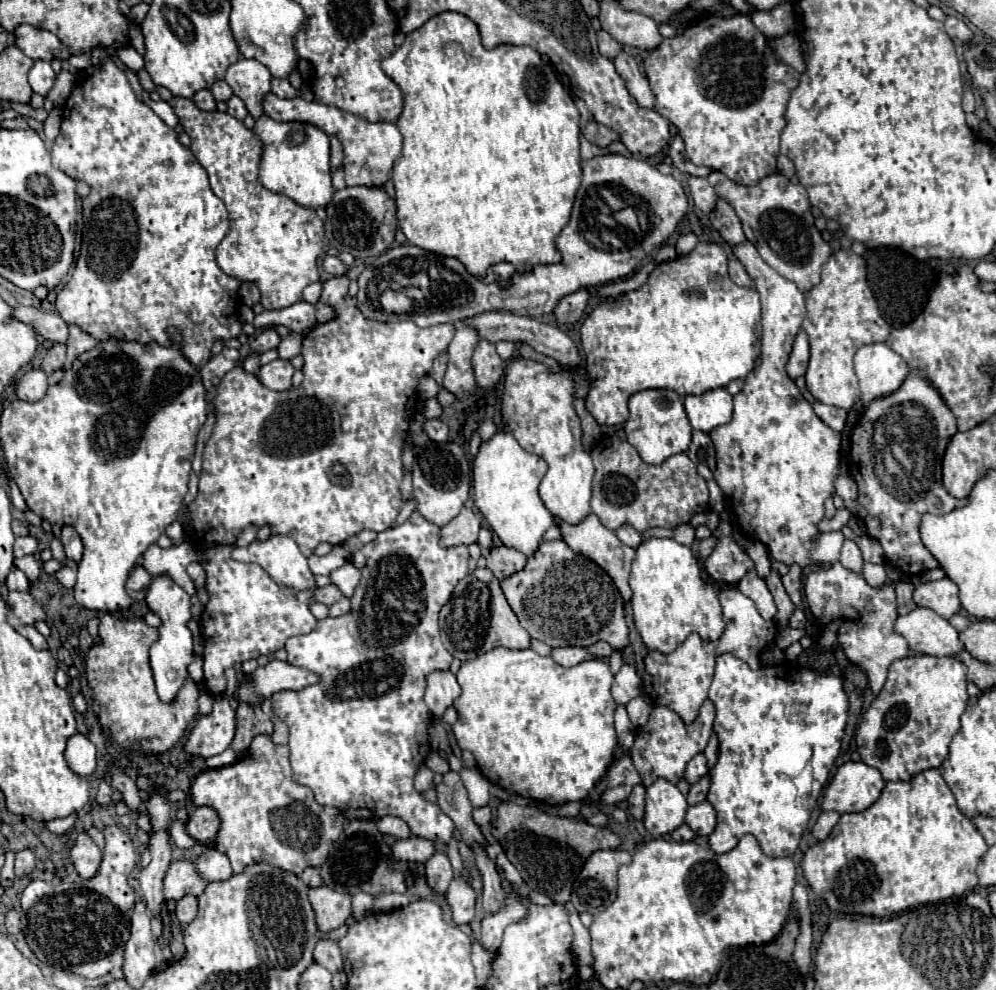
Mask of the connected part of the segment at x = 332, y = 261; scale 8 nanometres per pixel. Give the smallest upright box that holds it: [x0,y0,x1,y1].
[323,257,349,277]

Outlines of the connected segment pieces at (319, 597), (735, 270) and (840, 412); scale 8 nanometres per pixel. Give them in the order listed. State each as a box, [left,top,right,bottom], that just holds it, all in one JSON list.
[[311,585,343,605],[729,259,753,287],[813,403,847,431]]

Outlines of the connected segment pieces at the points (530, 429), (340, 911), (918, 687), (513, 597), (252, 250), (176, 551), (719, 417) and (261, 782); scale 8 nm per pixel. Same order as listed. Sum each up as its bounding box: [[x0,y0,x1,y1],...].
[[501,357,593,523],[307,885,351,931],[855,655,967,781],[501,541,629,651],[169,97,323,309],[143,541,201,595],[685,389,733,433],[191,735,345,875]]

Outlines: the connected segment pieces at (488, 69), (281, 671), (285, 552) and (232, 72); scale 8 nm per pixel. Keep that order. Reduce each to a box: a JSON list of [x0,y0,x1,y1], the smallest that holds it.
[[381,13,581,277],[239,659,321,705],[231,535,315,591],[225,59,271,119]]

